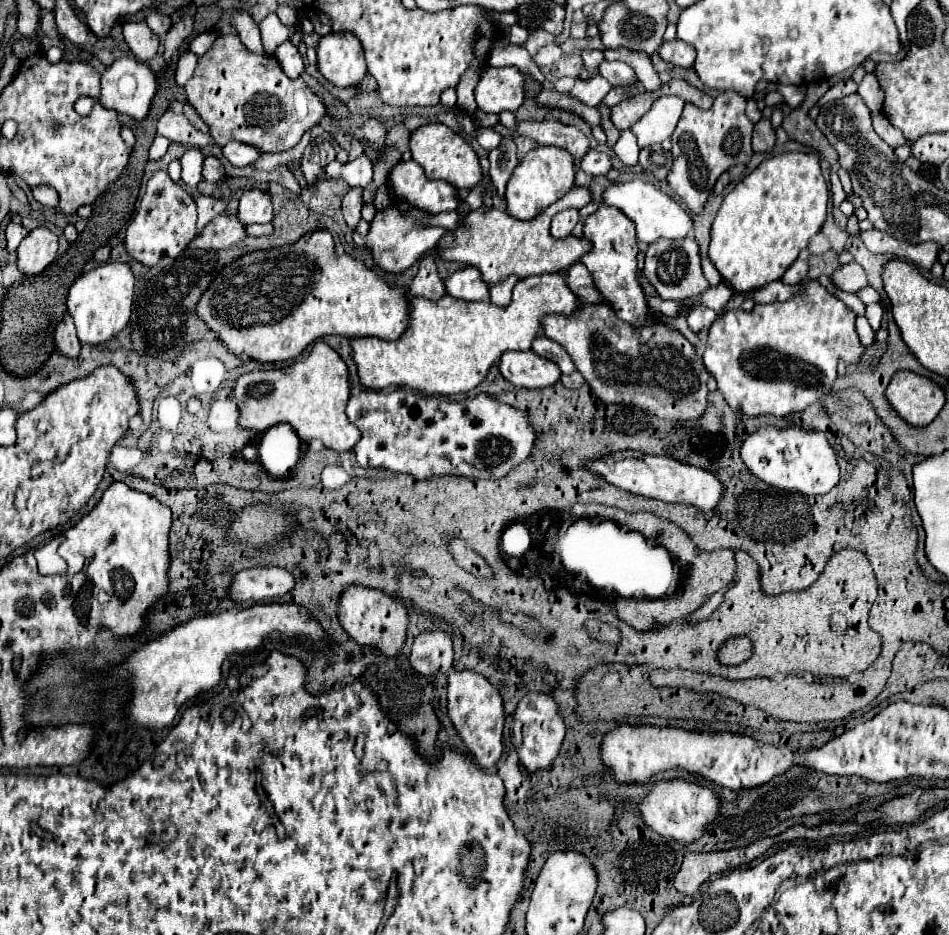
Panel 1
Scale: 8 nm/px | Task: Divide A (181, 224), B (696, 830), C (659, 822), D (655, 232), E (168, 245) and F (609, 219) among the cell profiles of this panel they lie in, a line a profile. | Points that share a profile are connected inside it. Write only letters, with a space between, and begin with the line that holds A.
A E
B C
D
F

